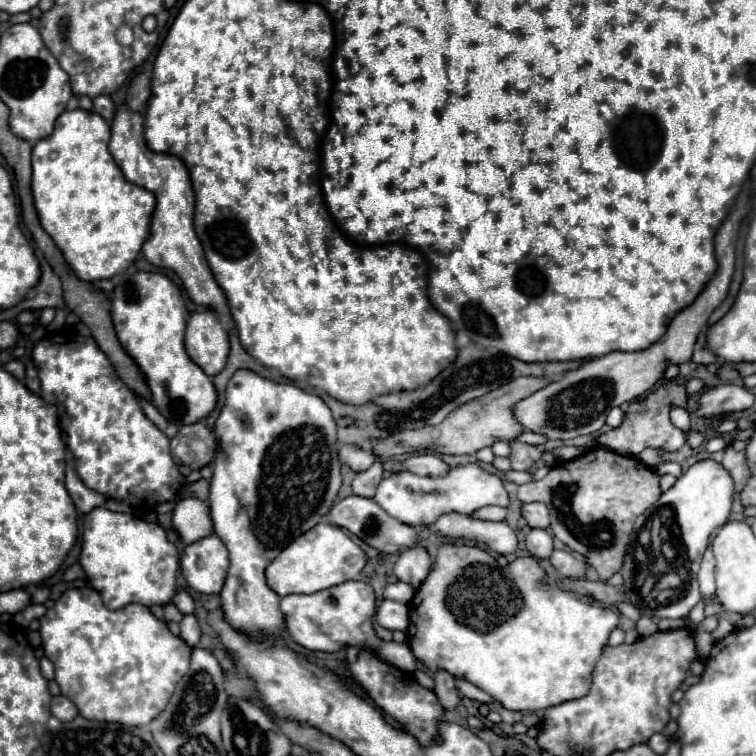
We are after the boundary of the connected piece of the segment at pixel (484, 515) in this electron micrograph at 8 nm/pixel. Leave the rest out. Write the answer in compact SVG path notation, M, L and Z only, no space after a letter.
M483 507L483 509L475 511L473 517L485 519L485 521L505 521L507 519L507 509L503 509L503 507Z

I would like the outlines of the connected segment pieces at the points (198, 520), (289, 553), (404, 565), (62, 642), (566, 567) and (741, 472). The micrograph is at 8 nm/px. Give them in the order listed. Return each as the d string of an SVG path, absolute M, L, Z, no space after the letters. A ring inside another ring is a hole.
M181 499L173 509L173 527L185 543L207 537L213 531L207 503L199 499Z
M321 521L285 547L265 569L265 577L267 585L279 597L291 593L315 593L355 579L365 567L365 563L367 563L365 553L349 539L349 535L341 527Z
M411 547L399 555L399 559L393 567L393 575L399 581L409 583L413 589L419 589L421 583L425 581L425 577L429 575L429 569L431 569L431 559L427 555L427 549Z
M69 589L65 591L55 607L51 607L41 619L41 639L43 639L43 651L45 651L45 657L55 665L55 681L59 683L61 687L61 695L69 697L77 709L79 709L79 715L85 717L85 719L91 719L91 721L117 721L117 723L123 723L123 725L149 725L149 721L153 721L153 717L157 717L157 713L161 713L161 709L165 709L165 705L169 703L169 697L173 695L173 689L177 685L177 681L187 673L189 669L189 657L191 657L191 649L189 645L185 645L185 641L177 635L173 635L167 627L165 621L159 621L151 615L149 607L145 605L127 605L123 609L117 609L117 611L111 611L103 605L101 601L101 595L95 591L95 589Z
M553 551L549 561L555 567L555 571L563 577L583 577L585 575L585 561L577 559L569 551Z
M733 441L733 443L725 449L725 457L723 457L721 465L731 473L733 485L735 485L735 493L741 493L741 489L745 487L745 481L747 481L745 441Z

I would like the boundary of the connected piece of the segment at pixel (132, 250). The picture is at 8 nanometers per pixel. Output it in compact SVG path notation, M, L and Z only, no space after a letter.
M75 109L63 111L55 121L53 135L33 147L33 197L41 227L53 237L65 261L71 263L71 269L83 281L111 279L127 271L149 239L149 221L155 209L155 195L123 177L109 153L109 139L111 127L99 113Z

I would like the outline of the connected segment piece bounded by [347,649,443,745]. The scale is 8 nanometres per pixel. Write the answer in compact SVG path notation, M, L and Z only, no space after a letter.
M363 649L359 653L357 663L349 665L347 669L353 673L353 679L369 693L369 697L375 701L377 707L381 707L385 713L389 713L391 717L395 717L409 733L413 733L423 745L431 743L435 733L437 733L437 723L439 717L443 713L443 707L437 699L437 695L425 687L421 687L411 673L405 673L401 669L395 669L391 665L387 665L385 661L381 661L377 655L373 655L371 651Z

